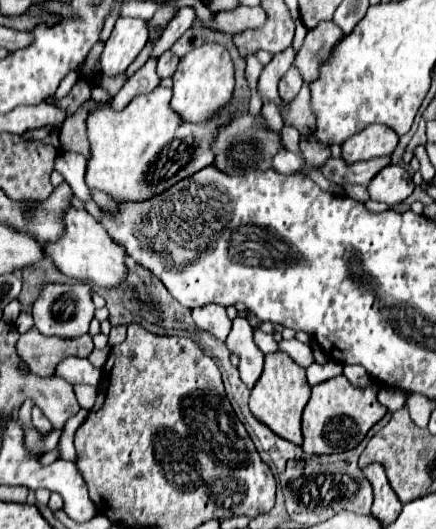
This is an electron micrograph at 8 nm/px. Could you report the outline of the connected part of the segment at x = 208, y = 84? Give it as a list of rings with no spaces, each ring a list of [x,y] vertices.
[[[203,43],[201,47],[189,51],[181,61],[173,75],[173,99],[171,109],[179,113],[185,121],[207,121],[221,113],[233,95],[233,61],[223,45]]]

